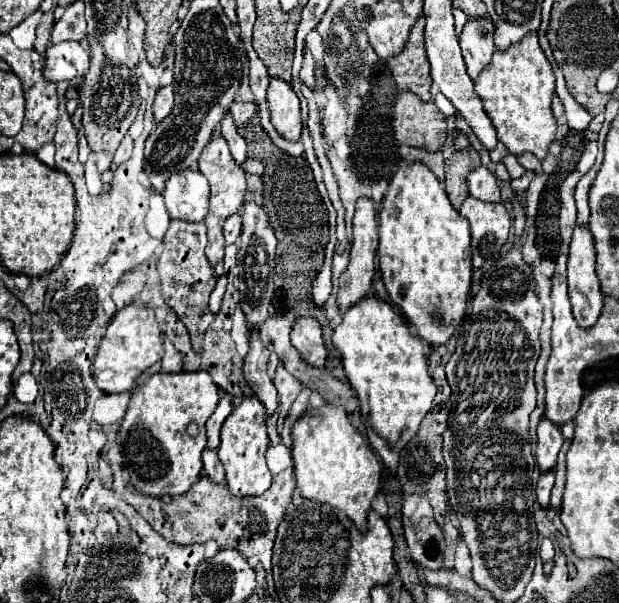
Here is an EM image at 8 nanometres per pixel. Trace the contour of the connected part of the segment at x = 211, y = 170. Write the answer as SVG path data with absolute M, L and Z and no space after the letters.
M217 133L209 145L203 149L201 157L199 157L199 171L207 177L209 185L211 185L211 203L209 203L209 213L205 217L205 225L207 225L207 237L209 237L209 243L207 243L207 249L205 249L205 255L215 271L215 275L223 275L223 249L225 249L225 243L223 243L223 223L227 217L231 217L233 213L239 213L241 211L241 205L243 205L243 197L247 193L247 183L245 183L245 171L233 161L231 157L231 151L227 147L227 141L221 133Z

